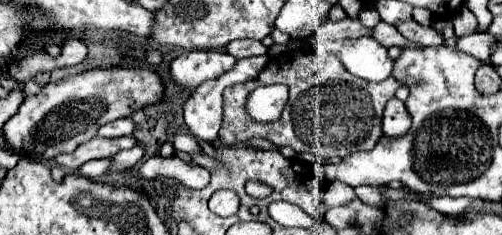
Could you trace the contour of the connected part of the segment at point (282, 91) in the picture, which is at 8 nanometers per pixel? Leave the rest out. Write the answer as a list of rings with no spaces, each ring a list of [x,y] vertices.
[[[282,84],[264,85],[250,93],[246,109],[252,115],[252,119],[266,123],[280,117],[280,111],[284,109],[286,101],[288,101],[288,87],[282,87]]]

